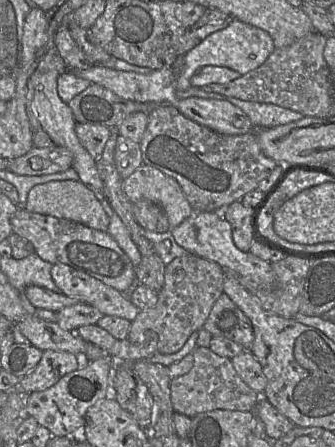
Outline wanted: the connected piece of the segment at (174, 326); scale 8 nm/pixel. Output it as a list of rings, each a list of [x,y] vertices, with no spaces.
[[[186,252],[165,266],[164,284],[158,292],[156,305],[148,310],[140,310],[131,321],[127,339],[135,344],[146,341],[146,332],[153,331],[158,336],[157,352],[172,354],[179,351],[189,336],[198,332],[210,313],[215,301],[223,293],[225,270],[214,261]]]

